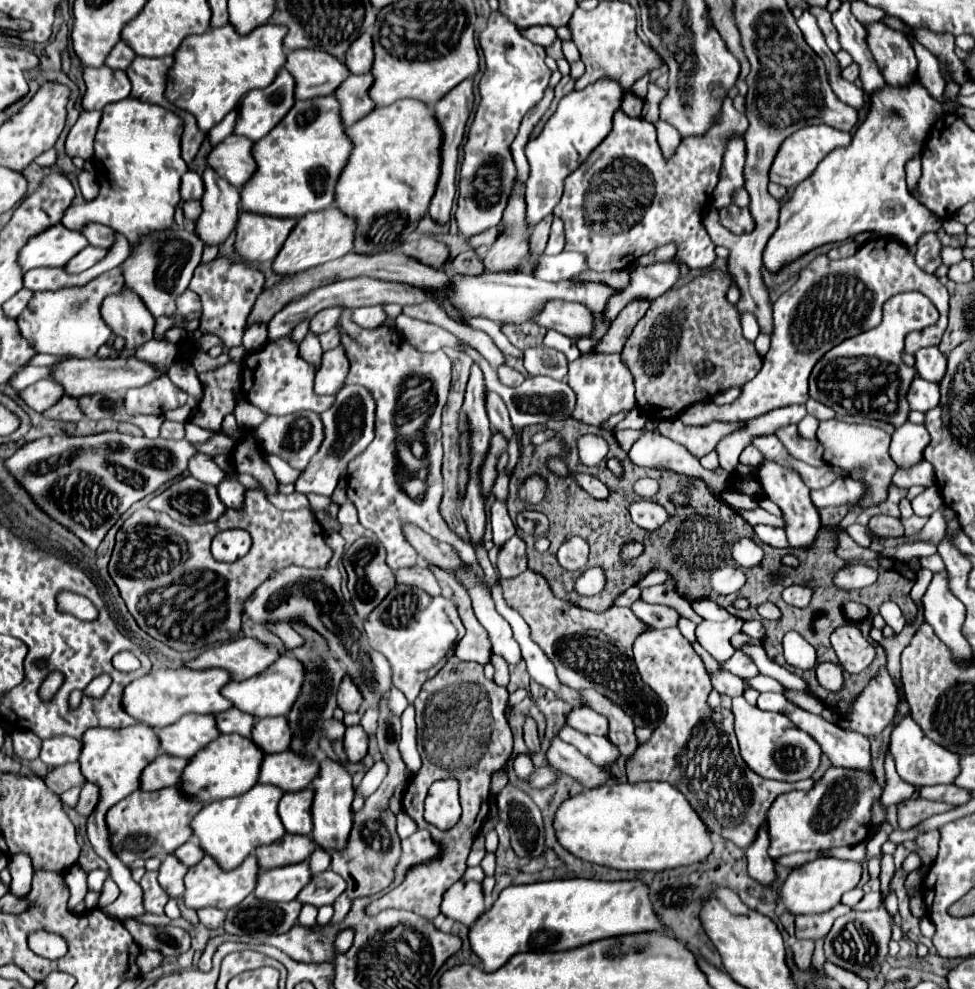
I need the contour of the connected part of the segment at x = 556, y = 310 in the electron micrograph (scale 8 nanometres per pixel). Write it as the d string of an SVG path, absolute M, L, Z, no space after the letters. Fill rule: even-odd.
M552 301L546 305L544 313L536 317L536 323L546 329L556 329L572 339L588 337L594 329L594 315L584 309L584 305L572 305L564 301Z

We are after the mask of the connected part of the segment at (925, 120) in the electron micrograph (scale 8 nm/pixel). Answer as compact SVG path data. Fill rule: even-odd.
M918 75L910 85L892 87L886 83L872 93L866 119L852 133L850 145L828 153L816 167L816 173L796 185L792 201L780 209L780 225L762 257L766 269L778 271L818 245L842 241L864 231L894 235L904 245L914 245L920 233L938 231L942 219L934 217L910 195L904 167L912 157L922 153L930 129L940 117L942 103L928 93Z

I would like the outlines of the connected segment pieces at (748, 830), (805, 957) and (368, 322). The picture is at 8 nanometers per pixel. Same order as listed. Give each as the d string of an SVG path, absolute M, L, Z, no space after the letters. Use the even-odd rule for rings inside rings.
M678 627L642 633L634 643L634 661L642 681L660 695L666 714L650 741L640 745L632 761L626 761L628 781L668 781L686 795L714 835L748 847L766 819L772 801L782 793L806 789L806 781L770 781L748 769L738 755L732 711L710 709L706 705L706 697L712 691L710 677L704 661L694 651L692 643L682 637Z
M798 939L792 945L794 951L794 961L800 969L808 969L810 967L810 957L814 953L814 941L812 939Z
M364 307L364 309L352 309L352 321L360 327L366 329L374 329L380 327L386 319L386 313L382 309L374 309L374 307Z

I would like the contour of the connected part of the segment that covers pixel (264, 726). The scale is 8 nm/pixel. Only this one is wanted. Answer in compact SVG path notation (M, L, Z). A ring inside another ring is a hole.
M264 717L258 719L252 727L252 741L264 751L264 753L280 753L288 749L292 733L288 729L286 717Z

